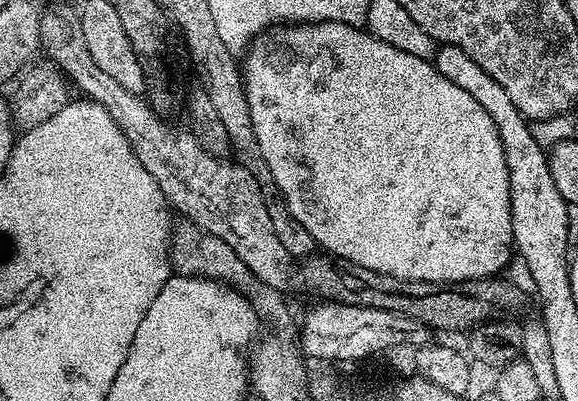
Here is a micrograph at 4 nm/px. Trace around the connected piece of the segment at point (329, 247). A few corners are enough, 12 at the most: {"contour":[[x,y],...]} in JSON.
{"contour":[[305,22],[242,58],[317,247],[407,282],[513,256],[490,112]]}

